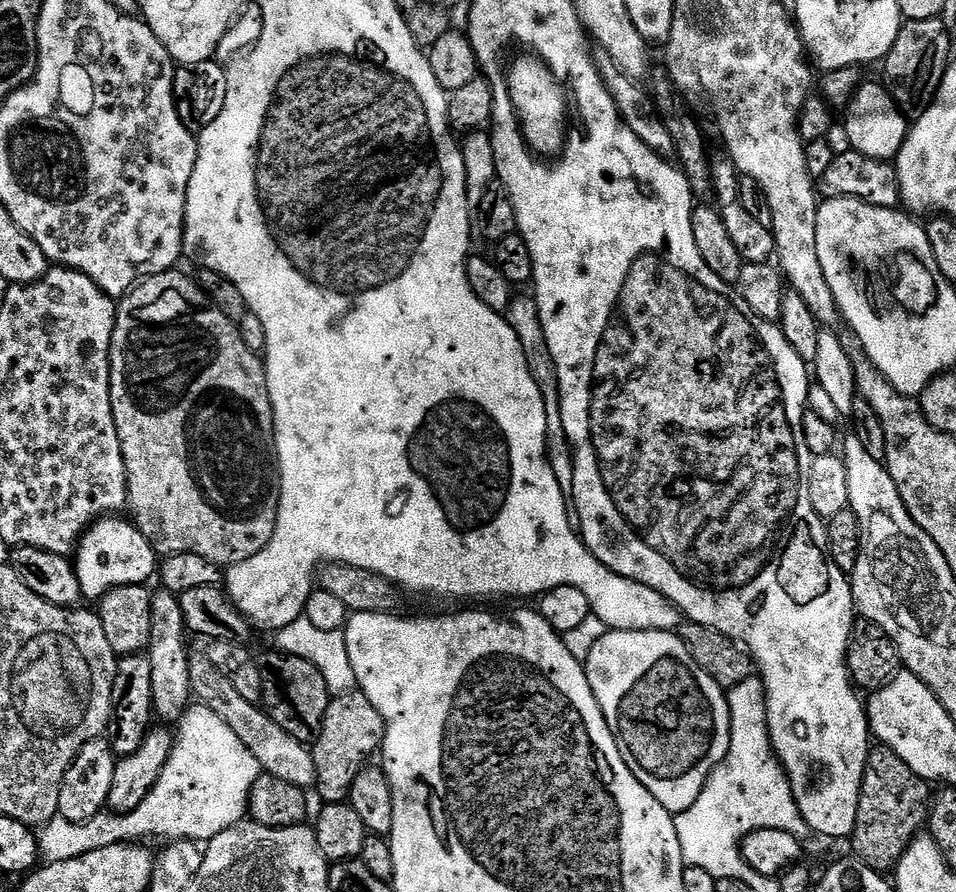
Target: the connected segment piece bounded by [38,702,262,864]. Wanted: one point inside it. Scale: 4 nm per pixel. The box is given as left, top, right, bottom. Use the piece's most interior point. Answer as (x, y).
(204, 788)

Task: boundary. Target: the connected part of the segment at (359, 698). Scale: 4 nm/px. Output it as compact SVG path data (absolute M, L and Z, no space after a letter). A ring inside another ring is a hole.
M348 692L345 696L329 699L328 709L322 718L322 730L315 744L311 745L312 765L316 771L314 792L321 796L323 803L345 803L350 786L361 768L369 763L368 755L384 743L384 720L363 692Z

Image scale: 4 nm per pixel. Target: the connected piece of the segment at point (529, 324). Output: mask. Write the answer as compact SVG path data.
M531 295L520 296L508 305L506 319L514 334L522 342L522 350L526 354L526 362L538 390L542 394L542 402L546 406L546 438L548 439L548 461L554 470L554 478L558 478L558 490L564 497L571 497L574 490L574 466L572 465L572 447L564 437L562 426L562 410L560 409L560 387L556 381L556 367L552 364L550 350L546 346L546 338L542 330L540 315L536 313L536 302Z

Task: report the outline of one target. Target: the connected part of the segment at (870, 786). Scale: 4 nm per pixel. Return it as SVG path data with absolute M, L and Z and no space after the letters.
M883 746L869 751L866 770L862 778L862 790L858 798L858 818L850 843L855 859L873 868L875 872L888 874L904 856L913 840L921 835L930 811L929 781L923 780L898 754Z

